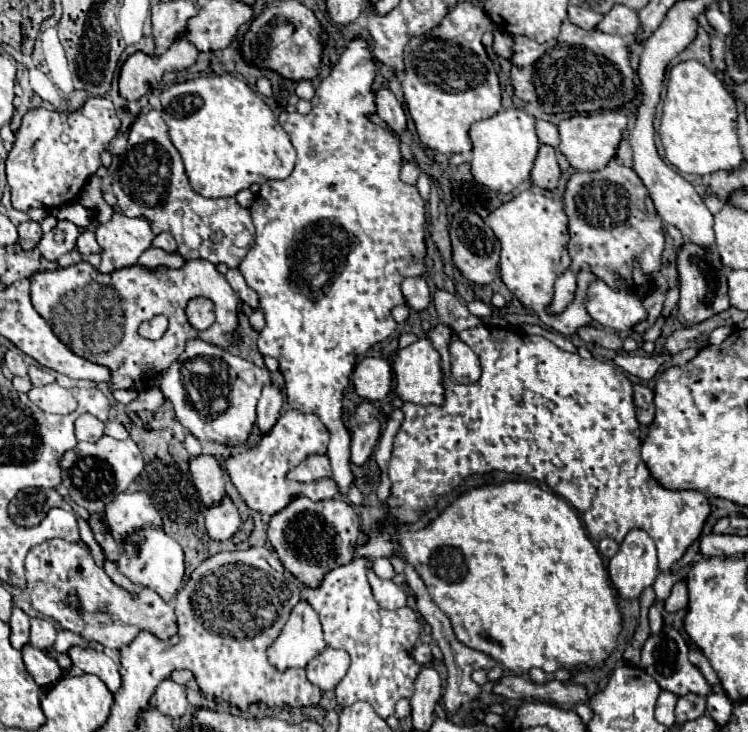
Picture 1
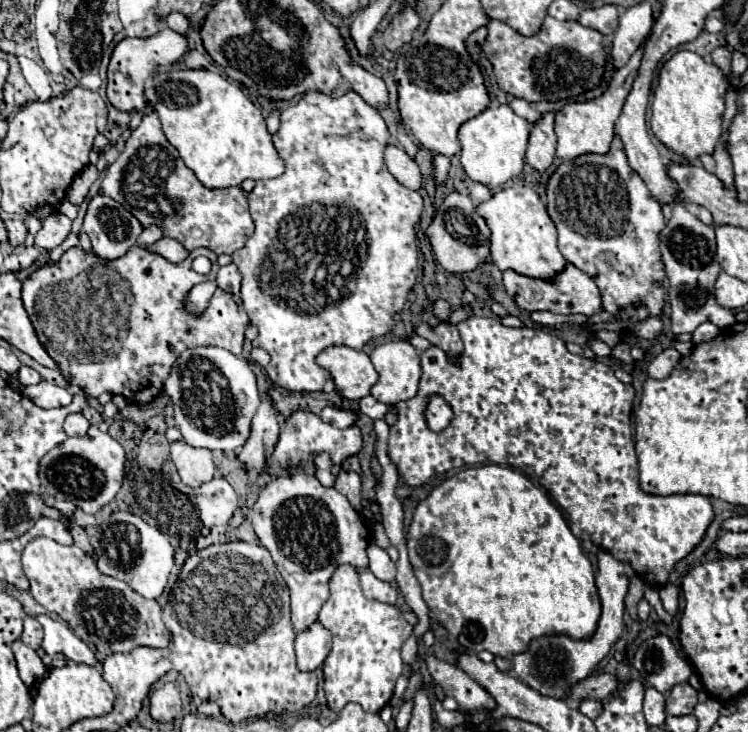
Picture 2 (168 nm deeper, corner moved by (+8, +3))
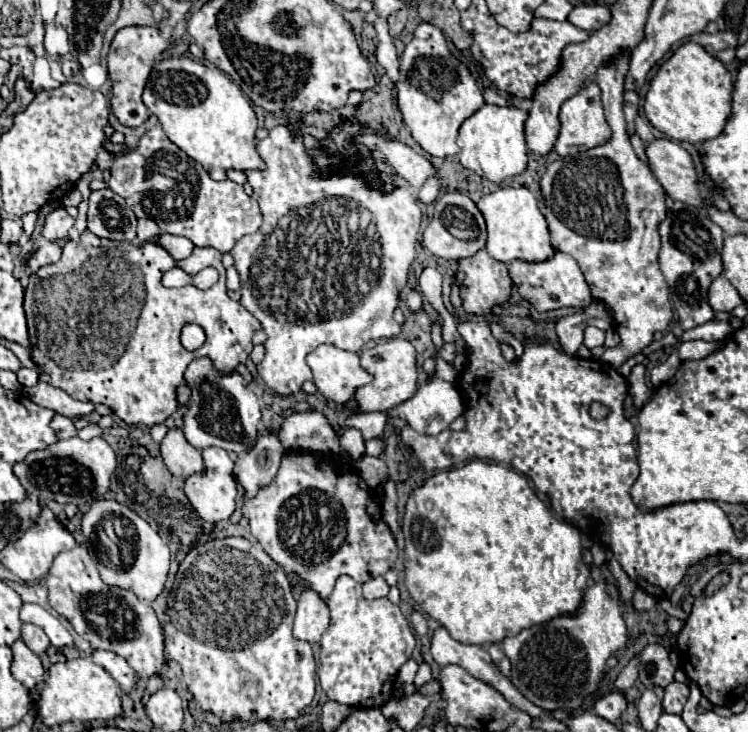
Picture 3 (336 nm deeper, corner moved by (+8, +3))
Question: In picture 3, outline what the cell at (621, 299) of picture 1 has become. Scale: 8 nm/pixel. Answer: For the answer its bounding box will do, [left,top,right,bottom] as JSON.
[508,251,592,313]

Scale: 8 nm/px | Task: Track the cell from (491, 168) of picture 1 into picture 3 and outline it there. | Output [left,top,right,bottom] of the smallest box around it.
[458,105,528,183]

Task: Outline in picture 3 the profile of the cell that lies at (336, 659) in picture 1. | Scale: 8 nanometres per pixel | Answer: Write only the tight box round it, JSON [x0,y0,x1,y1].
[294,591,330,645]

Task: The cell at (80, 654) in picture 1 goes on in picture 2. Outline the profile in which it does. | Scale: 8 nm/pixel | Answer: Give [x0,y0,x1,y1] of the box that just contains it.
[34,615,98,665]

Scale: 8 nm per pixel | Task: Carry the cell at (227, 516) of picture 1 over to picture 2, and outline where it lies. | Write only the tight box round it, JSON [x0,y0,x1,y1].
[194,475,238,525]

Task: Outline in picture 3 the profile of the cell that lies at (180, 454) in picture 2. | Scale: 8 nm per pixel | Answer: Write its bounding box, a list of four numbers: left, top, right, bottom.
[160,429,204,477]

